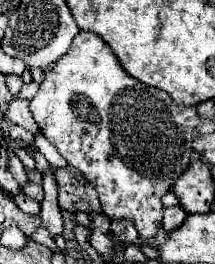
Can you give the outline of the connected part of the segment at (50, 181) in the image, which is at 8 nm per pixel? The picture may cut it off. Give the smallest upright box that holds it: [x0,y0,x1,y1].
[40,167,62,235]

